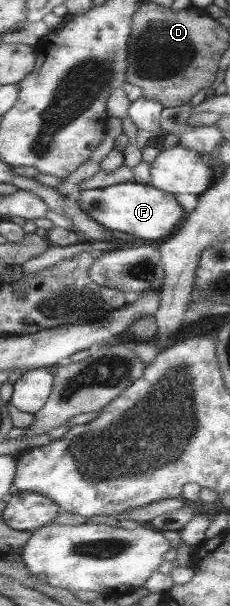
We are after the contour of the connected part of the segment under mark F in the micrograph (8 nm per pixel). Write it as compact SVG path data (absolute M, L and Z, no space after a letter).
M122 182L105 188L77 191L72 196L80 210L84 210L84 213L97 224L119 237L121 234L129 234L129 236L141 238L141 240L163 241L173 235L183 216L183 209L171 193L160 191L149 184Z

